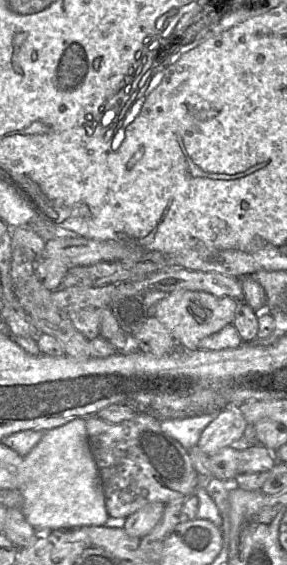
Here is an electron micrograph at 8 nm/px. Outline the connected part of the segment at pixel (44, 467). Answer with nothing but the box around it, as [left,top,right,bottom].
[19,418,109,534]

